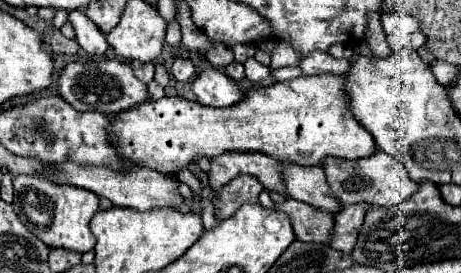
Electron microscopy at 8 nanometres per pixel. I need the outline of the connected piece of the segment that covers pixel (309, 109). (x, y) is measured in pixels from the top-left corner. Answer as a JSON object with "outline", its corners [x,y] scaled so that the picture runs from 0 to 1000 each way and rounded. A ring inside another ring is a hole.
{"outline":[[[679,275],[679,282],[640,282],[627,297],[610,297],[584,319],[549,319],[531,333],[531,363],[505,392],[445,392],[423,370],[406,370],[397,355],[349,355],[341,370],[315,370],[315,385],[297,385],[297,399],[280,399],[271,414],[249,421],[236,443],[232,487],[236,524],[284,597],[306,597],[310,612],[341,619],[345,634],[371,641],[406,619],[427,582],[462,582],[492,553],[523,560],[575,560],[605,590],[679,612],[701,604],[709,575],[727,582],[783,582],[813,560],[818,531],[757,414],[748,414],[748,341],[740,341],[740,275]]]}

